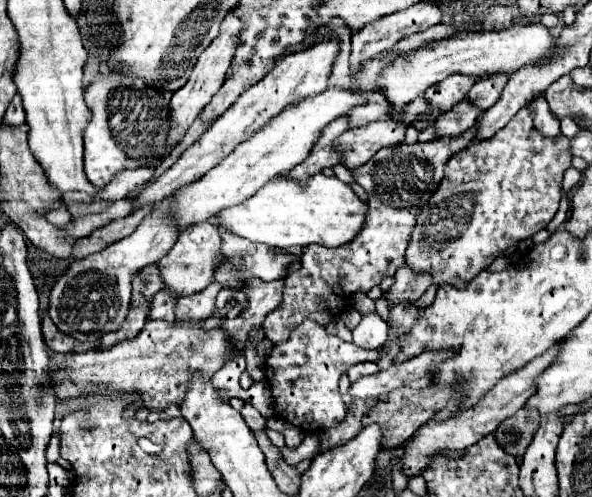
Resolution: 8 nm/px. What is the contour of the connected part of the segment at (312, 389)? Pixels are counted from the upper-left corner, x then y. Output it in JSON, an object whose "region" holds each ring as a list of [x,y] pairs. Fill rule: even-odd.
{"region":[[[391,303],[389,305],[389,327],[395,329],[395,339],[387,341],[379,349],[363,349],[355,343],[347,343],[337,335],[329,335],[317,321],[305,319],[285,343],[277,343],[271,357],[265,363],[267,381],[273,391],[273,411],[275,417],[293,423],[303,431],[323,431],[337,427],[347,415],[345,401],[339,391],[339,379],[347,369],[361,361],[375,361],[379,367],[391,367],[397,353],[401,351],[403,339],[417,323],[417,313],[425,307],[417,303]]]}

